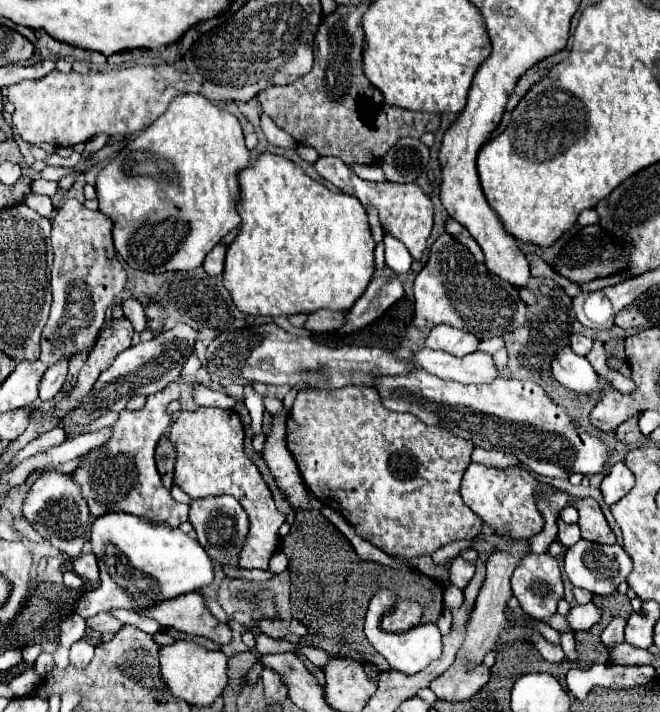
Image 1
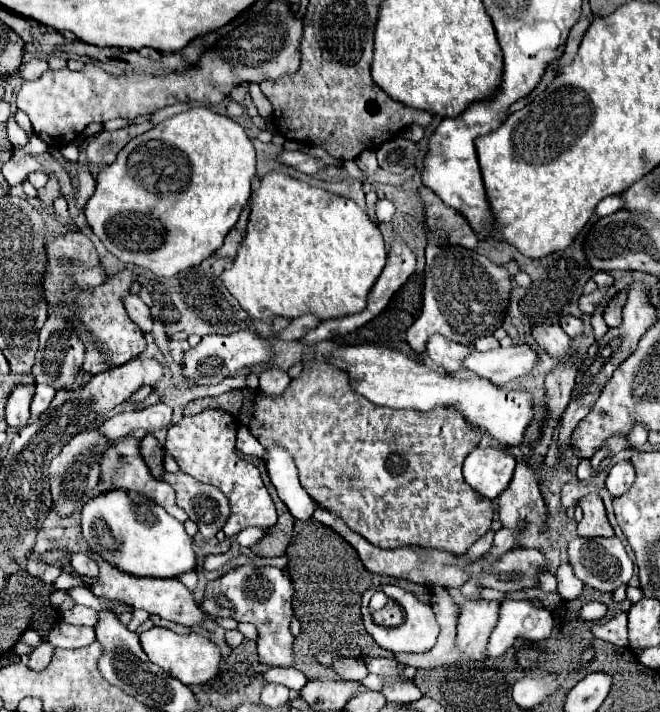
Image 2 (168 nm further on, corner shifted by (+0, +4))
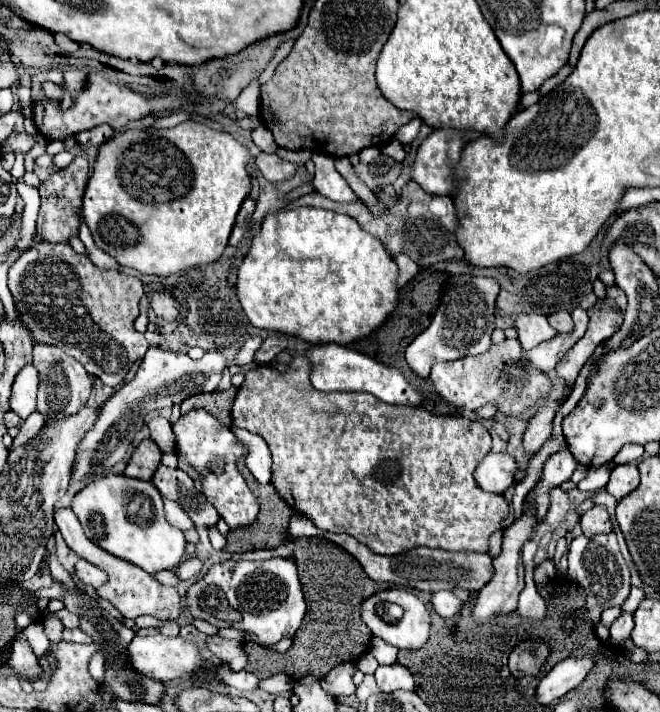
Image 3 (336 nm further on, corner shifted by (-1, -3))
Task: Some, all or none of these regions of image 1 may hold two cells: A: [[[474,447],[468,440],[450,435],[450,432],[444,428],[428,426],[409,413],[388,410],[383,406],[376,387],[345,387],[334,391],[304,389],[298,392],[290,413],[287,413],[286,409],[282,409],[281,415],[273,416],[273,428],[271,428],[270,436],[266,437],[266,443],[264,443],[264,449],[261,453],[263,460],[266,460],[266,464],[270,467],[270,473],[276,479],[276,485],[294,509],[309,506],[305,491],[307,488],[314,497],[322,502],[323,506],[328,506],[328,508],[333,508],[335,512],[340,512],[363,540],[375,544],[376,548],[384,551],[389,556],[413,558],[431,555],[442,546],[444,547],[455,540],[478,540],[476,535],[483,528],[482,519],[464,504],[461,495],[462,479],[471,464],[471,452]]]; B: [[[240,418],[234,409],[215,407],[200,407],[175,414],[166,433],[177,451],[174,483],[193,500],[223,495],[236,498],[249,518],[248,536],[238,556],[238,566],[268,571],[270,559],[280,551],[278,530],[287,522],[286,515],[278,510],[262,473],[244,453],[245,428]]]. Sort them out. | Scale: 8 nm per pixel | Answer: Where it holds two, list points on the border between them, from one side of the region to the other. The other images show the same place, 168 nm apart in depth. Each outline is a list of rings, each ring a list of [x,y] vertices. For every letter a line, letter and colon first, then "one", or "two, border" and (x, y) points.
A: two, border (287, 413), (284, 441), (293, 457), (300, 479), (306, 487)
B: one

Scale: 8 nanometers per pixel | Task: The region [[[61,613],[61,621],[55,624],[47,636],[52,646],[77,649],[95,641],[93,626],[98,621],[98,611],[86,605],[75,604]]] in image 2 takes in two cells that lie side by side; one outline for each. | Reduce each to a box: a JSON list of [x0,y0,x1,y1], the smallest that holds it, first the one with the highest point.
[[61,604,98,627],[47,621,95,649]]

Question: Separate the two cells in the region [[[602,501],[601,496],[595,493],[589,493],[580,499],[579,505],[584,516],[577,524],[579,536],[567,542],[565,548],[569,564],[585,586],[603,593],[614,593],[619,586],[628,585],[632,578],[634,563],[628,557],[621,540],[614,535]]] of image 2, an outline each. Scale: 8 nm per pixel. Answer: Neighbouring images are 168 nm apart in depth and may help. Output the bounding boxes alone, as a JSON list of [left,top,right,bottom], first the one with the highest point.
[[577,493,614,538],[567,536,634,593]]

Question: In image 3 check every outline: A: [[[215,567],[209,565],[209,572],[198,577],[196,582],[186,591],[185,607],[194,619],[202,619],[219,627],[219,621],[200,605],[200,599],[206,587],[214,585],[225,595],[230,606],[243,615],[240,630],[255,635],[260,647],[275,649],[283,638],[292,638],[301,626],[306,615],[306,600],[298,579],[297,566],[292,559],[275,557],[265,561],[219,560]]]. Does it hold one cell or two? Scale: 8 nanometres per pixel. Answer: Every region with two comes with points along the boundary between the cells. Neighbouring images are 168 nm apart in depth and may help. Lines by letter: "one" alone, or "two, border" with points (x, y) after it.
A: one

